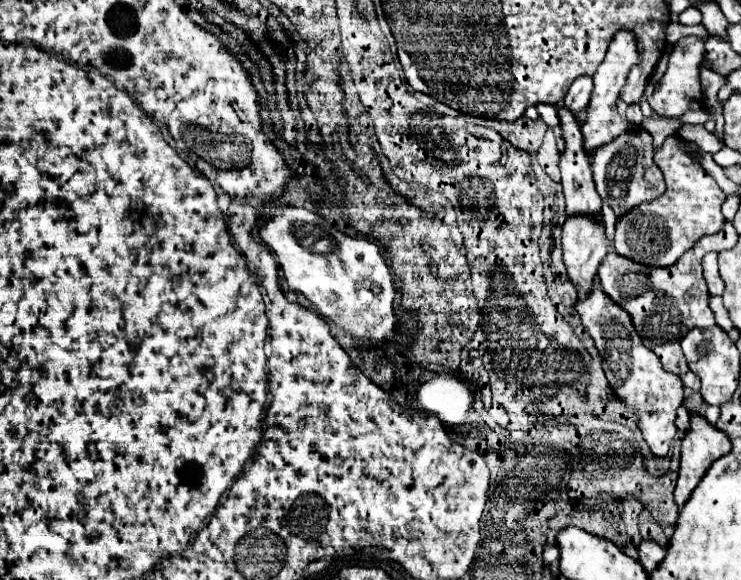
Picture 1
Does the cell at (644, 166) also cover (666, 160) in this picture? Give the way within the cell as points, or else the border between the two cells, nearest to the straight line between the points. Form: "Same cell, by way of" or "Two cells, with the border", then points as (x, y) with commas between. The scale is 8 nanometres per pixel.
Two cells, with the border (617, 220), (628, 215), (638, 205), (652, 202), (666, 192), (666, 182), (663, 173), (654, 163), (653, 156), (655, 150)

